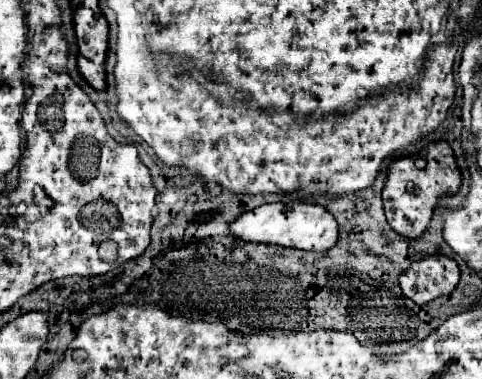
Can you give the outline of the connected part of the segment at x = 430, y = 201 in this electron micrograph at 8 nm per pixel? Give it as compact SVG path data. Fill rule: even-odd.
M448 142L430 144L424 150L420 150L416 156L408 156L392 162L388 168L388 180L382 190L388 224L406 238L418 238L418 234L426 232L426 226L430 224L430 218L434 214L434 208L438 206L440 196L458 194L460 184L462 184L462 172L456 164L454 152L448 146ZM418 156L426 160L426 168L416 168L414 160Z

